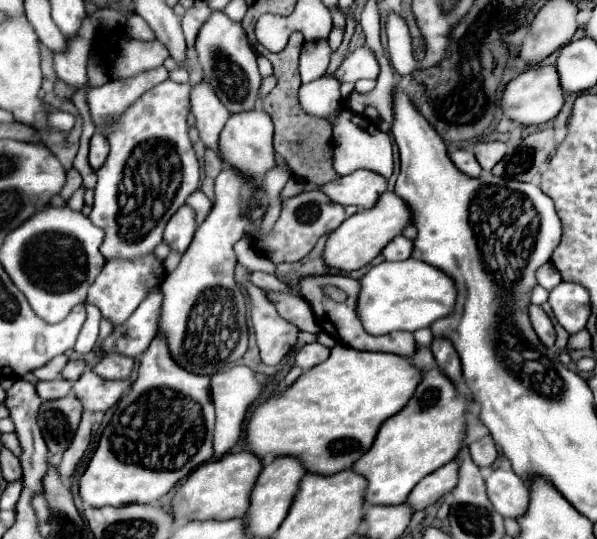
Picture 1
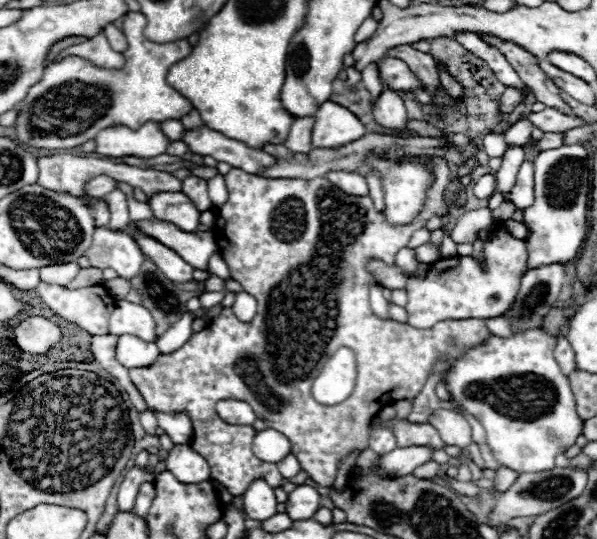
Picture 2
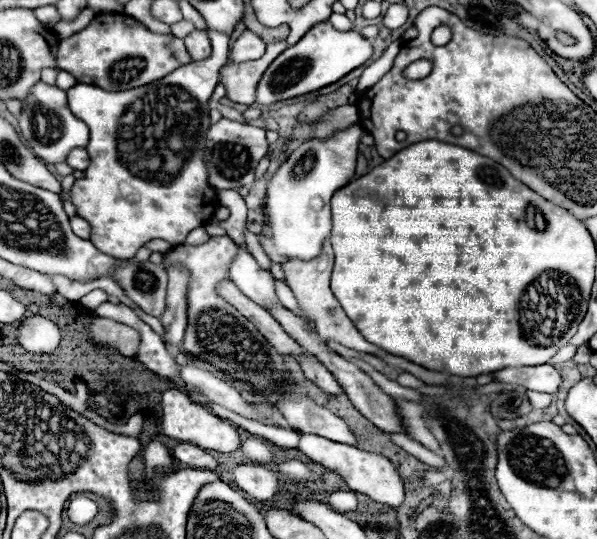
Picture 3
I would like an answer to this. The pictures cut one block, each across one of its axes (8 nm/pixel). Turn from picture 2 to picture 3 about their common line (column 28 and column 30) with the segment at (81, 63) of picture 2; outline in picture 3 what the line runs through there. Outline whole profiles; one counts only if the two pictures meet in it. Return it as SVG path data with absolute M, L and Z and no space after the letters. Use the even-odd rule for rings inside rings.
M38 82L30 90L30 94L22 100L22 112L18 114L18 128L20 134L26 138L26 142L30 144L30 148L34 150L34 154L48 164L64 162L68 150L76 146L84 148L88 144L88 126L70 112L66 92L56 86L48 86L44 82Z

